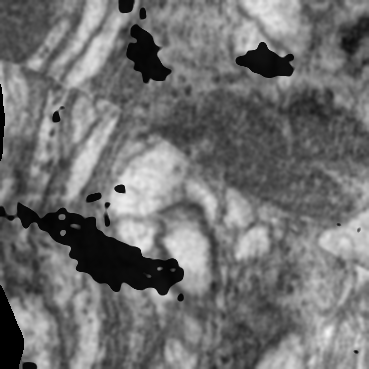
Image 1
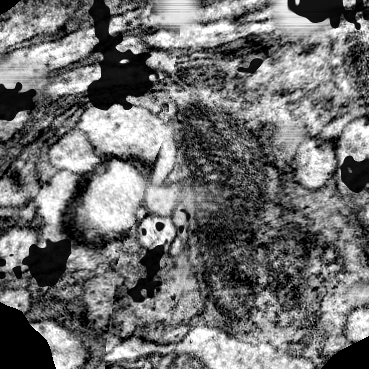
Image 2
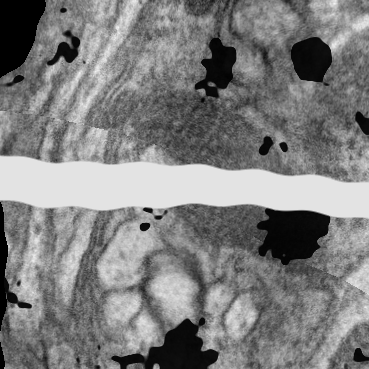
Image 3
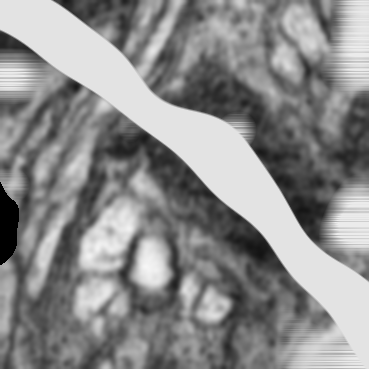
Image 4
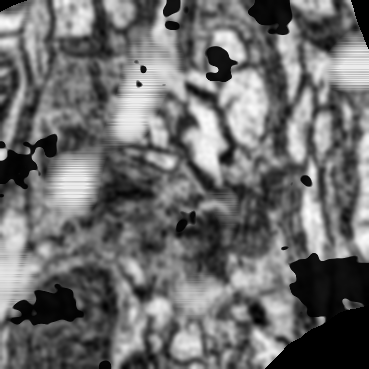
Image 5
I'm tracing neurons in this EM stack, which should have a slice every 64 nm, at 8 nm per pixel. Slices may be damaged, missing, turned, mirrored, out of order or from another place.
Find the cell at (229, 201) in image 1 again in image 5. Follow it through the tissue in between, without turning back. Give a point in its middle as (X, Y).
(157, 130)

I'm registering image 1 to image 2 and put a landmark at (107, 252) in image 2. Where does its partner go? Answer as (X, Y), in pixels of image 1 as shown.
(219, 284)

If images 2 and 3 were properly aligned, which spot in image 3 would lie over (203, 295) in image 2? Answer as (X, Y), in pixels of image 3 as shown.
(321, 288)

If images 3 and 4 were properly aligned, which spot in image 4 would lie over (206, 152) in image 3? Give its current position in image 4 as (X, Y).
(203, 197)

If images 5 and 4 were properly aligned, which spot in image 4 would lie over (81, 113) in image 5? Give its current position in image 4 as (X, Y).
(251, 339)

